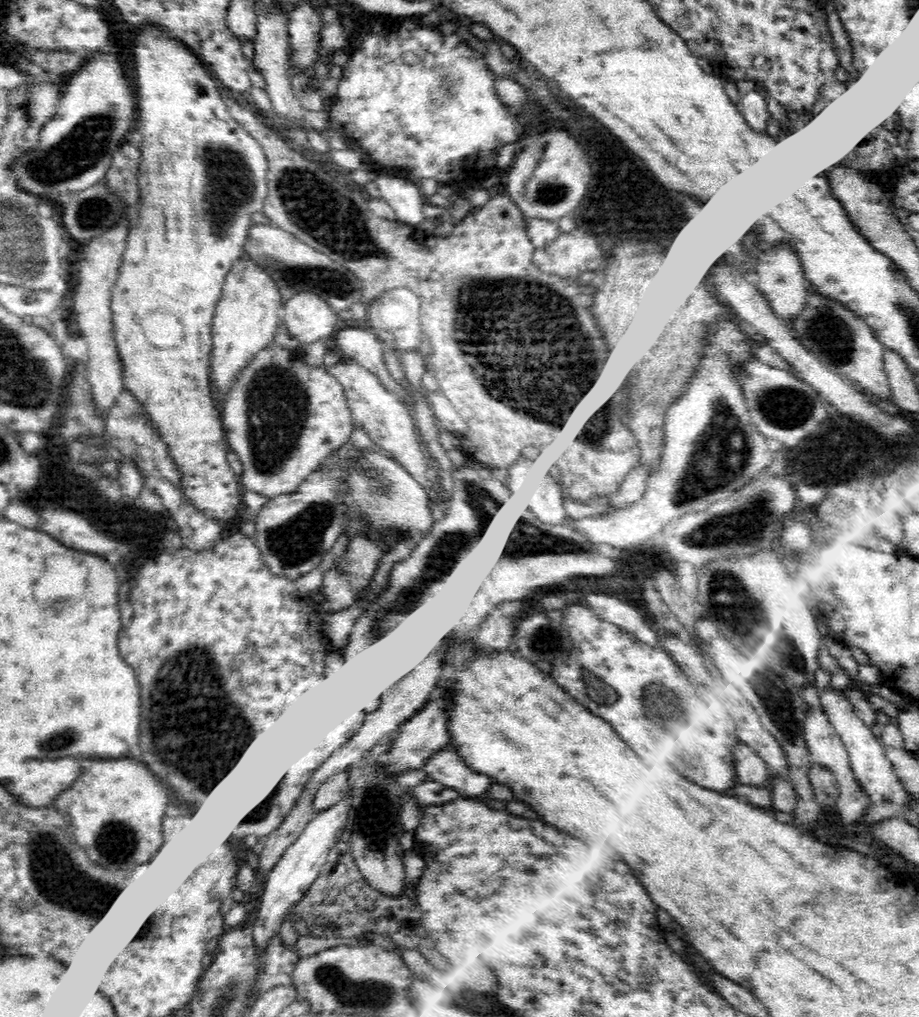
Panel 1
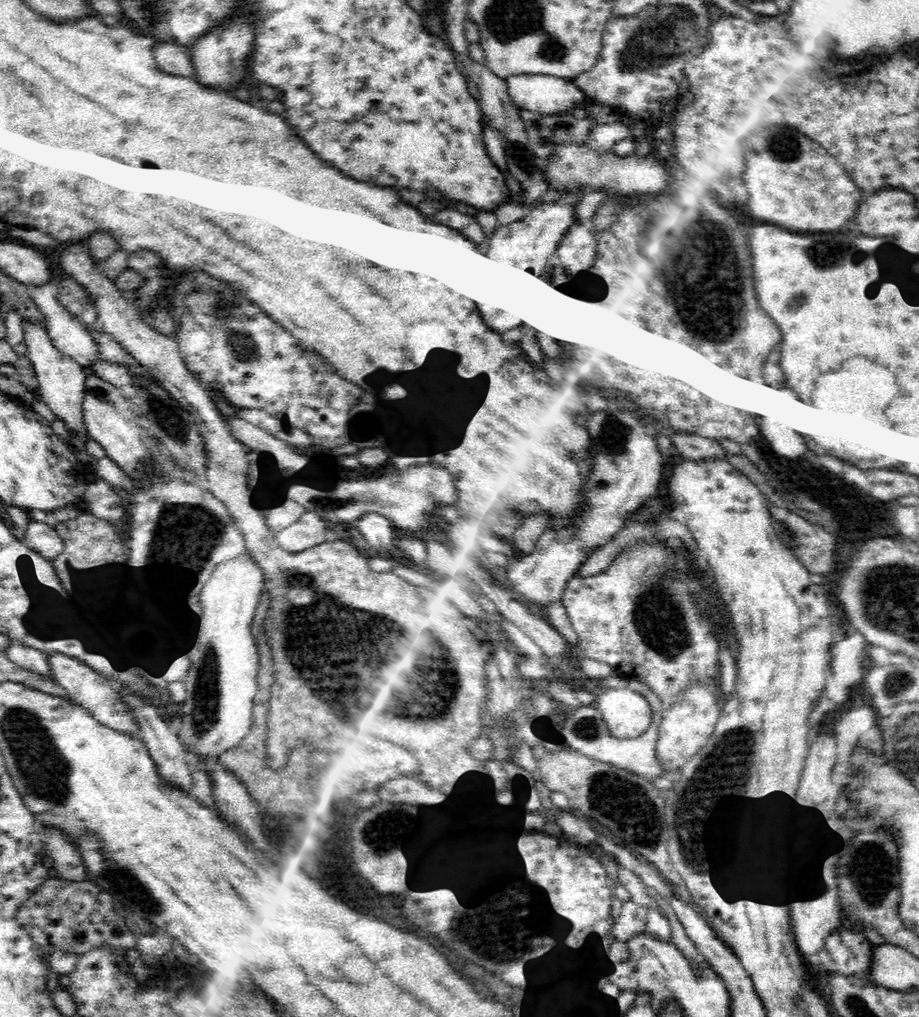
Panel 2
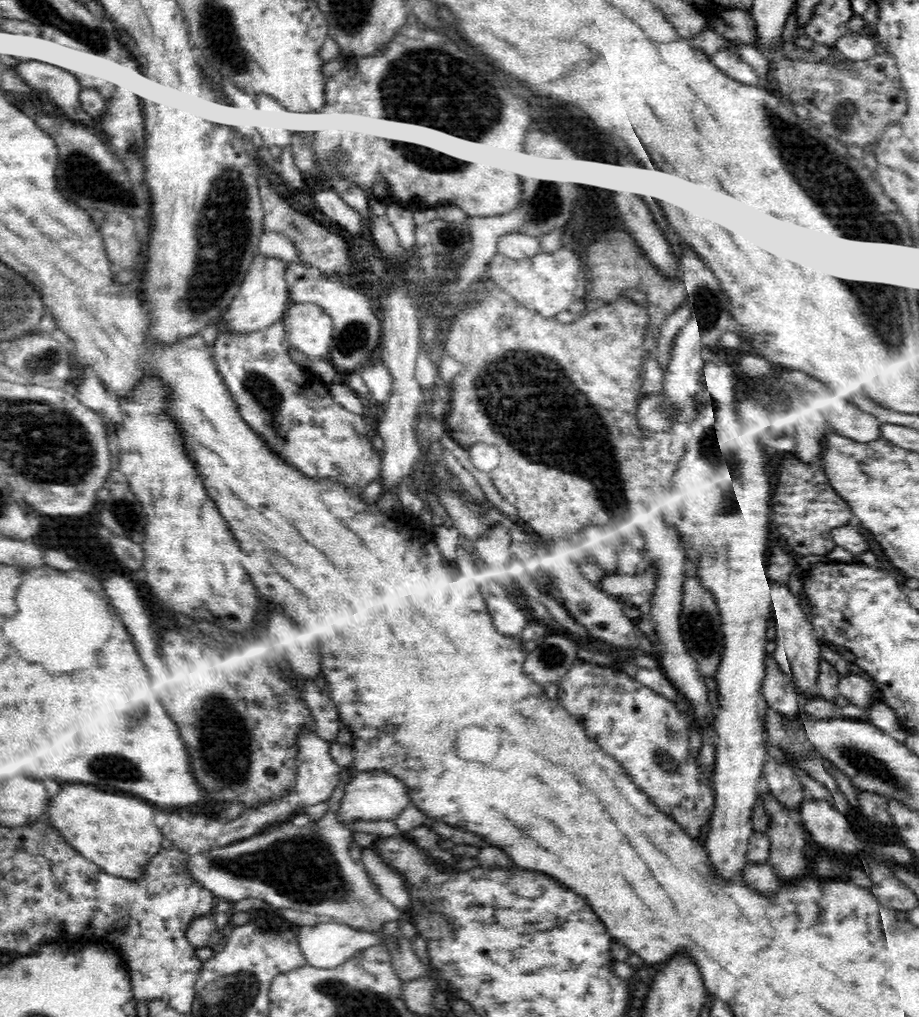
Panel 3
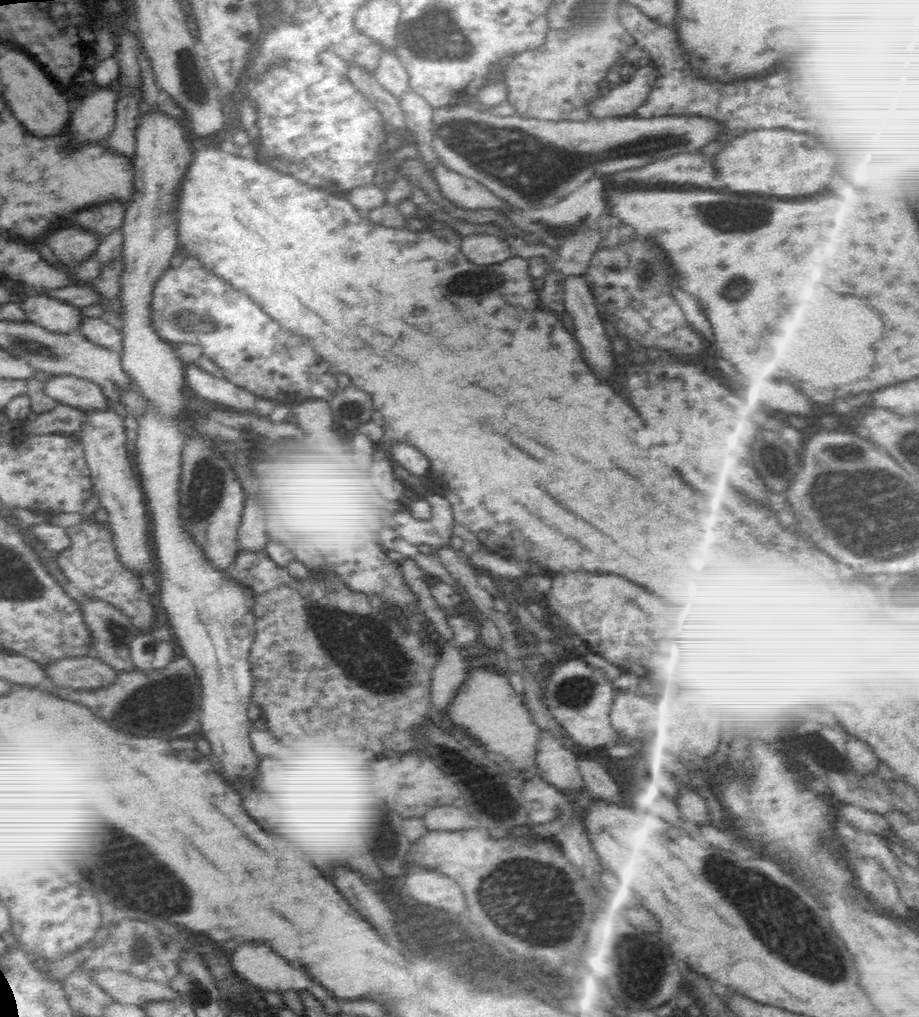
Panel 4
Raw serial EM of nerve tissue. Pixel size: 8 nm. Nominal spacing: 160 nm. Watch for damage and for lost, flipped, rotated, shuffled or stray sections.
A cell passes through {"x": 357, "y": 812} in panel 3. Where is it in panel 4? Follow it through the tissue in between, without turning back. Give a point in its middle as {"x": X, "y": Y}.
{"x": 483, "y": 249}

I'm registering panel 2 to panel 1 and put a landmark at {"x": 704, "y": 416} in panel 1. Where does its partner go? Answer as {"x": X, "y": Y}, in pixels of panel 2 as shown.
{"x": 227, "y": 638}

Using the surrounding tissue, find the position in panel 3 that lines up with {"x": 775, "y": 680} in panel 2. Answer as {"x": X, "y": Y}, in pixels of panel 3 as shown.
{"x": 164, "y": 369}

